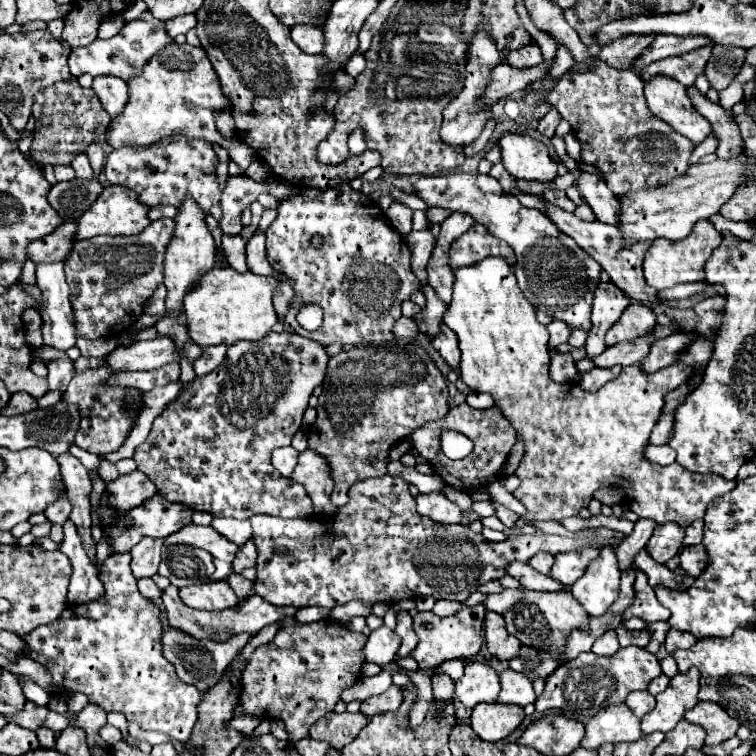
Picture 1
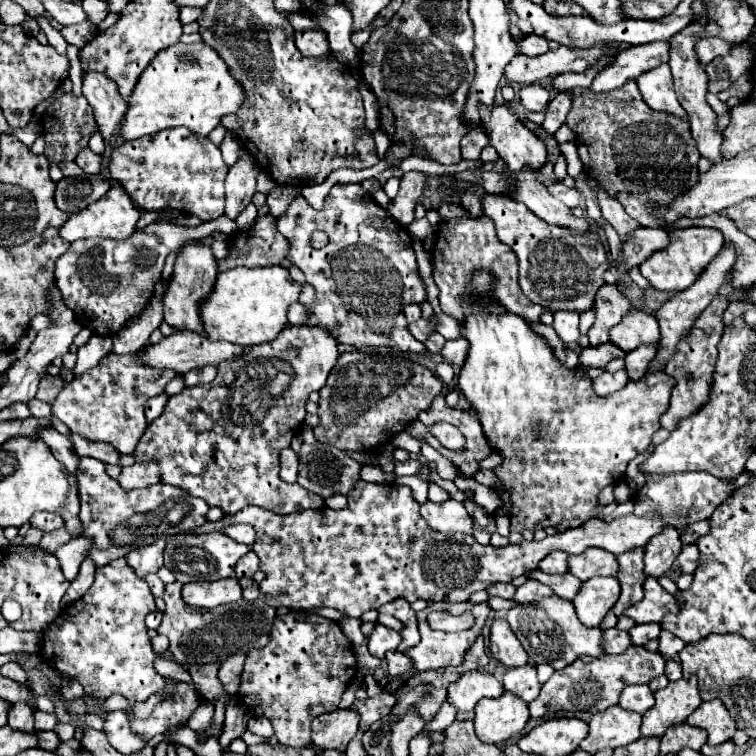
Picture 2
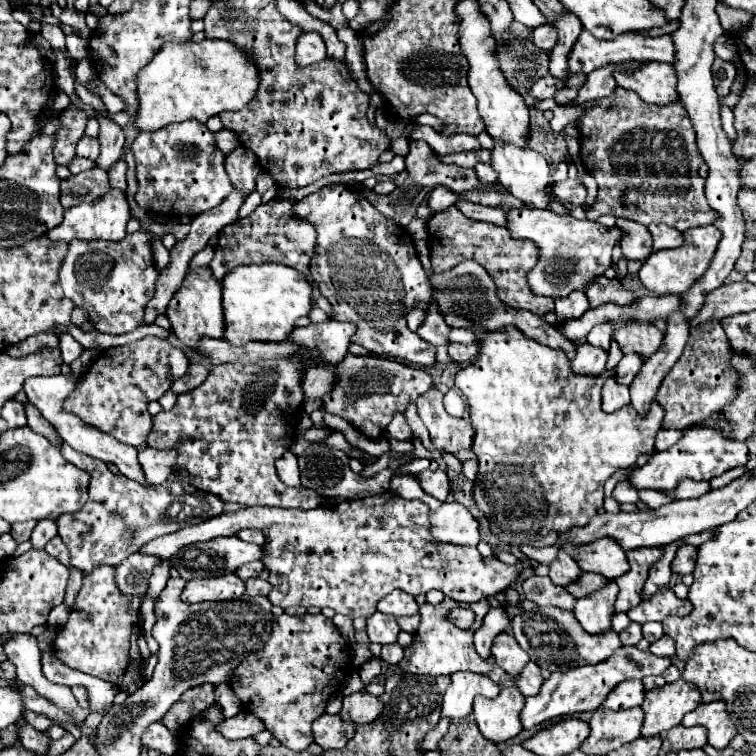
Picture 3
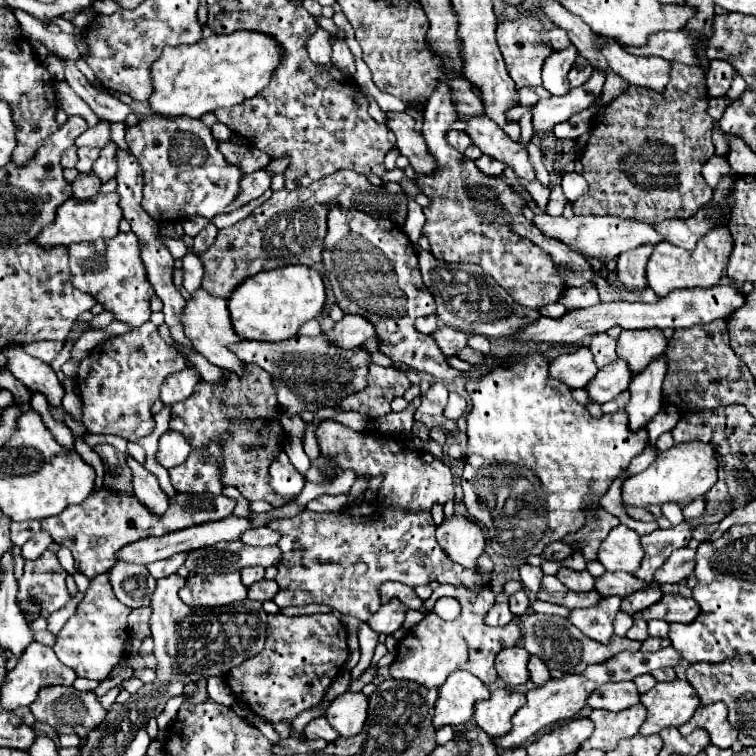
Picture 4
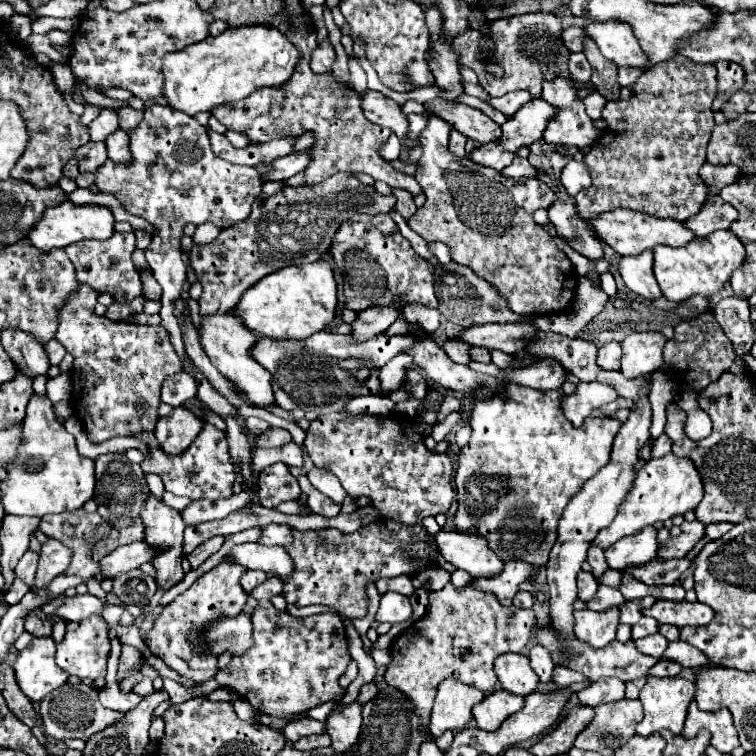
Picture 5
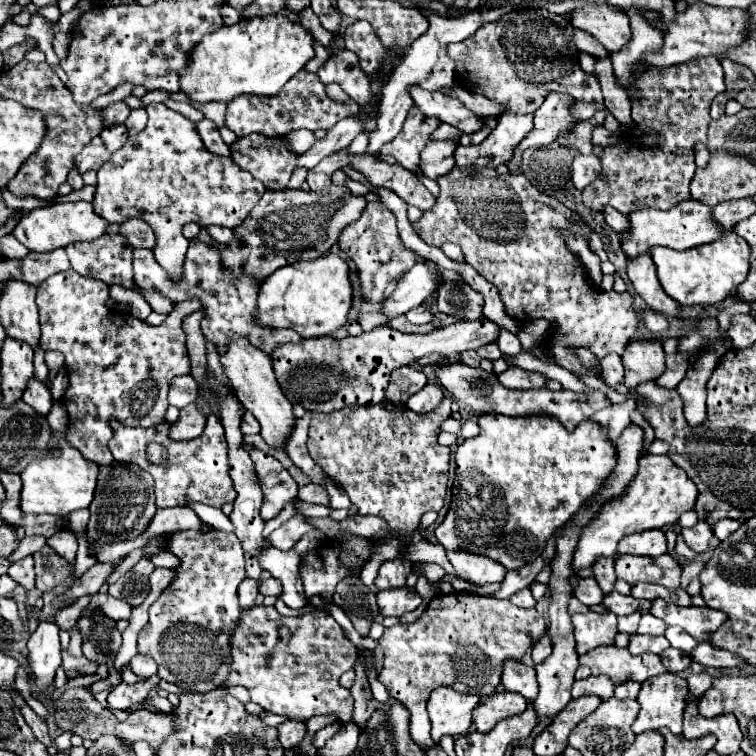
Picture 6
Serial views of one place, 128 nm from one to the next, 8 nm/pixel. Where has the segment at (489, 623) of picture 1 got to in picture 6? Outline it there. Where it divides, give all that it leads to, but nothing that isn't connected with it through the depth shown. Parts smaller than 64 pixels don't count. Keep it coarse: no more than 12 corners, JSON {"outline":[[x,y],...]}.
{"outline":[[506,660],[502,684],[526,700],[538,696],[536,670]]}

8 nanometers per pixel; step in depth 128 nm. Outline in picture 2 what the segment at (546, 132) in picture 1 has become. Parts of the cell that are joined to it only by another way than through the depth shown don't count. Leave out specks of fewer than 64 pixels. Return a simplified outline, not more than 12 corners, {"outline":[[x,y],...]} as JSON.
{"outline":[[560,92],[546,108],[542,128],[554,134],[570,110],[570,96]]}

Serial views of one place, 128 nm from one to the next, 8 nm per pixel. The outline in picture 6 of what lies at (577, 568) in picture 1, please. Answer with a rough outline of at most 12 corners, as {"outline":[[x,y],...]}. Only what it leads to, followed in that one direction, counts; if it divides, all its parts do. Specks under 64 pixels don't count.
{"outline":[[662,530],[624,536],[618,542],[616,558],[666,554]]}

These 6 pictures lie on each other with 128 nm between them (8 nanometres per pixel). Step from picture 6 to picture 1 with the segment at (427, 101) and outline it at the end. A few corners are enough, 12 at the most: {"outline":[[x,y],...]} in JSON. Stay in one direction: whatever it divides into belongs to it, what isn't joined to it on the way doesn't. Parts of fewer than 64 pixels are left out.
{"outline":[[552,208],[572,236],[628,298],[662,302],[646,284],[648,244],[620,244],[616,226]]}

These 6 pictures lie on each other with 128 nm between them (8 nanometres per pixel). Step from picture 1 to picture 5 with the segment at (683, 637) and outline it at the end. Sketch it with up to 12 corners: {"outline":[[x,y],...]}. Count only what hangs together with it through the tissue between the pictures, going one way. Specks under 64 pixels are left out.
{"outline":[[660,634],[636,640],[642,654],[660,658],[668,640]]}

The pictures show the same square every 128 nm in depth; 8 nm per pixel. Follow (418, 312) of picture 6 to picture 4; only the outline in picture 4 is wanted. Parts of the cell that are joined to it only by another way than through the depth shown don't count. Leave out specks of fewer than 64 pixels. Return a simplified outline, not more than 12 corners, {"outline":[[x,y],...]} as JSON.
{"outline":[[436,314],[416,320],[416,329],[432,334],[439,326]]}

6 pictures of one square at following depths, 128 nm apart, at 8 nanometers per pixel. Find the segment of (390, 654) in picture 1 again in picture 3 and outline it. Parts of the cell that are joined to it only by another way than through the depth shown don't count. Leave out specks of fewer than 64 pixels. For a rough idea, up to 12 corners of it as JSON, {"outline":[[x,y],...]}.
{"outline":[[376,612],[368,618],[368,638],[394,644],[398,624],[394,616]]}

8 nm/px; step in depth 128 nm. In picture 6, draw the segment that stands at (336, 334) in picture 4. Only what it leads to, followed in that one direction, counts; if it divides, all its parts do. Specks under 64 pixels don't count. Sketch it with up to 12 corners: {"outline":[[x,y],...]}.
{"outline":[[416,264],[384,300],[388,320],[424,304],[442,274]]}

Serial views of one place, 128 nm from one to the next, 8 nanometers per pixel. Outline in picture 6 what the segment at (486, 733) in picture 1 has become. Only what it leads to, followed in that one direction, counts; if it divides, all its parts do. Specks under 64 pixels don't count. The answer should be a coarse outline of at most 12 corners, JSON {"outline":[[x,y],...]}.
{"outline":[[496,692],[474,708],[474,726],[490,732],[500,720],[522,714],[526,698]]}

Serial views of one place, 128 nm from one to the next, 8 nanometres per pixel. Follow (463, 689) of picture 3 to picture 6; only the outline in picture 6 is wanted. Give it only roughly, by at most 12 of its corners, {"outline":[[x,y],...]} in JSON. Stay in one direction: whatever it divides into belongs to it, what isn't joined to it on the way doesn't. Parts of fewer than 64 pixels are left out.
{"outline":[[440,686],[432,690],[428,714],[432,740],[454,738],[472,726],[476,694]]}

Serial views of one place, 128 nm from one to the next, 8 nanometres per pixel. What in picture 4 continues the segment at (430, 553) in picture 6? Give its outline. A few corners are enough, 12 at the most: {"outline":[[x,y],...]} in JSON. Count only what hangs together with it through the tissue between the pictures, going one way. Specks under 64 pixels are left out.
{"outline":[[498,594],[484,624],[506,626],[514,614],[508,608],[508,596]]}

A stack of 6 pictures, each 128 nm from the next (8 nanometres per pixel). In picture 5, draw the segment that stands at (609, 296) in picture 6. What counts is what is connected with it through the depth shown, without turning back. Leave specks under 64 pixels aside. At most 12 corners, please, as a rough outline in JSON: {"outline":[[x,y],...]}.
{"outline":[[418,136],[408,226],[530,318],[566,310],[570,260],[532,216],[556,194]]}

